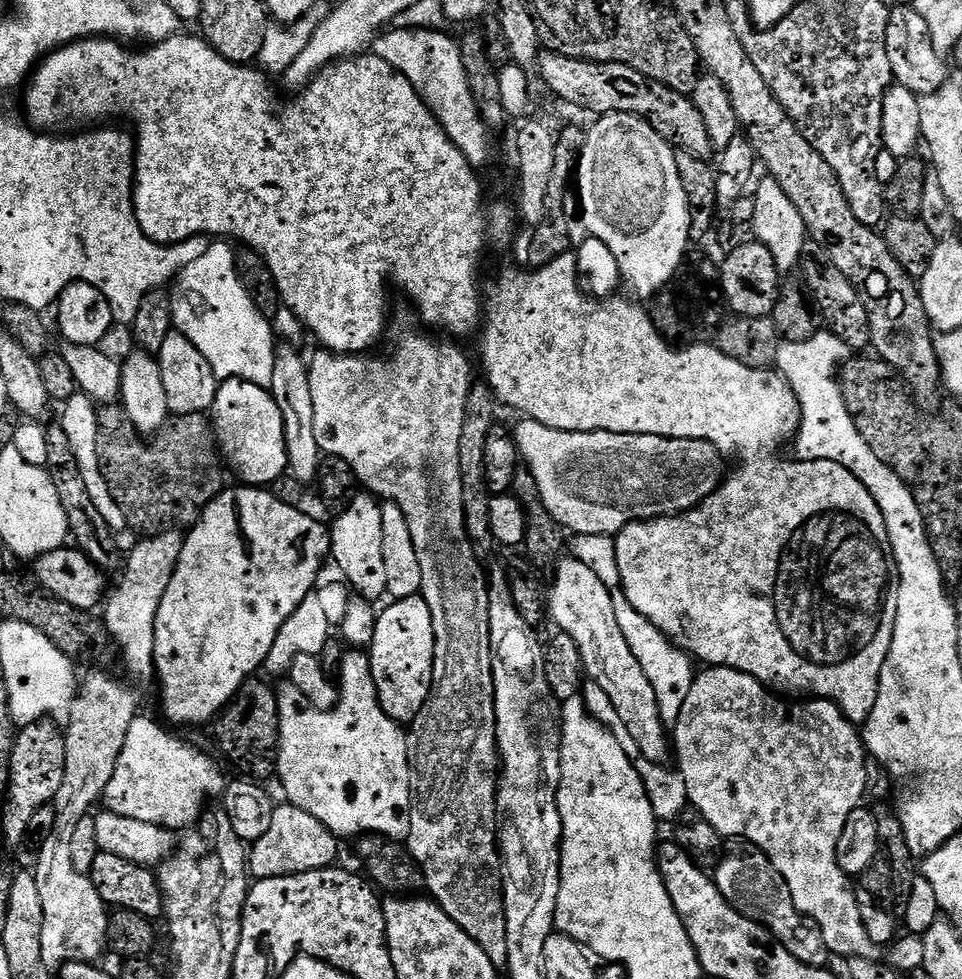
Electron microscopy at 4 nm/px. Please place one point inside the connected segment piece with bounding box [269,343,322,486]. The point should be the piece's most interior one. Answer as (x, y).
(290, 385)

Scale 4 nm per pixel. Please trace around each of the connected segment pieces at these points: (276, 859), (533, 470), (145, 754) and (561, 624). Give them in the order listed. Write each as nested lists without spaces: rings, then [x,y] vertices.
[[[284,802],[274,810],[270,830],[266,830],[266,834],[262,834],[262,838],[258,838],[251,845],[248,871],[256,880],[265,880],[275,876],[297,876],[319,868],[331,868],[337,863],[336,855],[340,852],[336,844],[339,844],[338,837],[318,818],[314,818],[314,814],[306,814],[306,810]]]
[[[527,418],[519,422],[516,432],[514,428],[516,451],[523,467],[537,483],[540,504],[562,529],[572,531],[576,536],[615,537],[628,524],[688,512],[720,487],[726,472],[720,453],[701,440],[675,440],[654,434],[567,432],[542,426],[542,422]]]
[[[137,714],[130,724],[126,746],[122,746],[118,766],[114,766],[114,778],[106,786],[102,804],[107,811],[138,818],[138,822],[172,826],[175,820],[183,818],[184,812],[194,815],[207,796],[223,797],[226,779],[206,753],[183,744],[167,732],[169,729],[163,723],[155,724],[144,715]]]
[[[575,558],[561,559],[555,565],[556,577],[552,580],[552,589],[549,587],[546,592],[546,612],[557,624],[559,631],[577,643],[578,654],[581,655],[583,664],[583,675],[591,683],[596,684],[602,690],[602,694],[608,696],[608,700],[618,710],[618,718],[622,722],[627,739],[632,739],[636,743],[636,748],[645,756],[647,763],[652,766],[660,766],[665,763],[664,759],[670,756],[670,736],[666,731],[666,725],[660,717],[660,704],[658,693],[653,687],[650,677],[644,672],[640,663],[640,657],[636,656],[628,644],[628,639],[624,637],[624,632],[620,628],[620,623],[616,617],[616,600],[608,593],[606,585],[600,581],[597,572],[593,567],[581,563]]]

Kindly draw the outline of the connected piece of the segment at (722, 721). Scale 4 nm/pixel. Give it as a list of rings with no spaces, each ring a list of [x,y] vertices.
[[[715,666],[704,670],[700,677],[693,679],[688,686],[686,702],[682,702],[681,714],[679,714],[674,725],[674,760],[678,765],[680,777],[686,782],[689,805],[699,812],[714,830],[718,830],[721,837],[745,836],[747,843],[753,848],[760,849],[766,854],[766,858],[782,874],[782,878],[788,883],[790,894],[794,898],[794,906],[808,919],[812,920],[820,928],[822,938],[826,942],[829,953],[833,957],[844,956],[848,958],[853,955],[852,949],[852,920],[854,924],[854,908],[848,904],[840,904],[840,892],[836,888],[844,888],[850,884],[849,877],[838,866],[836,851],[838,850],[838,838],[842,838],[842,826],[846,826],[846,818],[853,810],[861,807],[864,791],[868,788],[868,768],[864,765],[866,761],[866,749],[861,733],[853,726],[852,722],[845,719],[844,713],[830,700],[817,700],[815,698],[805,699],[803,702],[792,702],[787,704],[787,699],[773,694],[764,685],[759,684],[750,674],[742,674],[733,668],[717,668]]]

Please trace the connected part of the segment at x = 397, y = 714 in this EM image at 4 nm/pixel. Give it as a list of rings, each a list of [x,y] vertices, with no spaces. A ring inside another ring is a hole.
[[[420,596],[397,600],[389,605],[376,617],[376,629],[370,645],[372,677],[382,710],[397,724],[408,726],[422,710],[432,689],[434,626],[430,606],[426,606]]]

